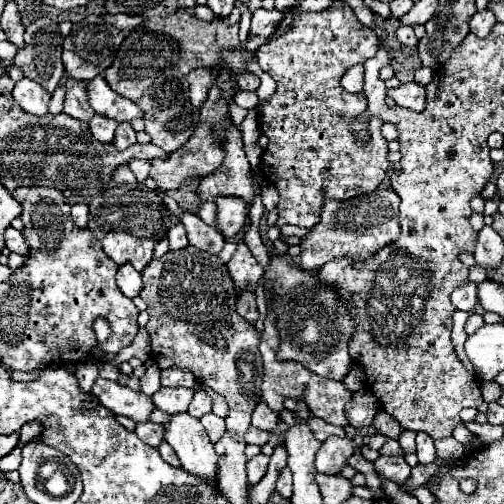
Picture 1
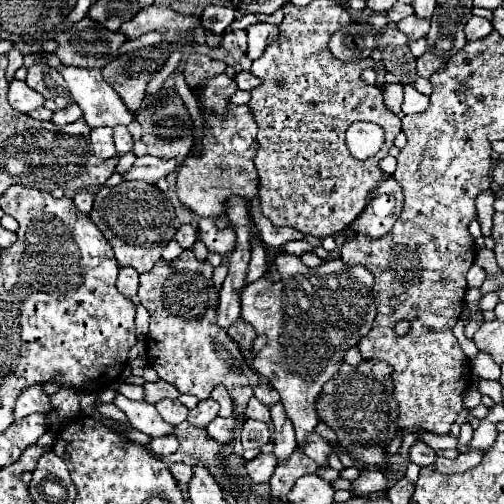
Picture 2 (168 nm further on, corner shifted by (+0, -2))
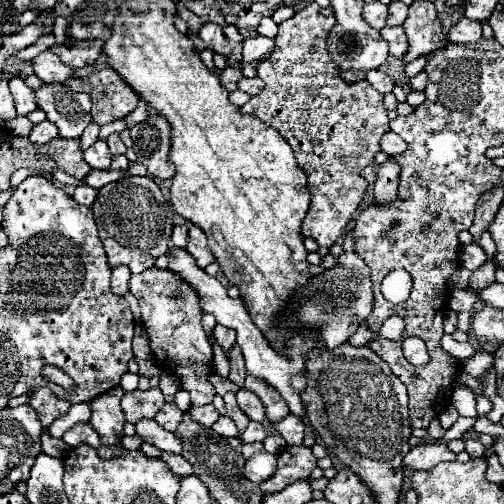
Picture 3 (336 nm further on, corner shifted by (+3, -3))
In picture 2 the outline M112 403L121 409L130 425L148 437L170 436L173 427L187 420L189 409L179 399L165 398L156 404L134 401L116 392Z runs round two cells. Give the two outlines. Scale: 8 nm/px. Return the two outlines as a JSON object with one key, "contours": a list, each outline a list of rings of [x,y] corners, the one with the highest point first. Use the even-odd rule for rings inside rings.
{"contours":[[[[116,392],[112,403],[125,413],[134,429],[147,434],[148,437],[170,436],[170,434],[173,434],[174,426],[161,418],[155,404],[147,403],[145,400],[127,399],[125,395],[118,392]]],[[[165,398],[155,404],[159,415],[165,422],[176,426],[187,420],[189,409],[179,401],[179,399]]]]}

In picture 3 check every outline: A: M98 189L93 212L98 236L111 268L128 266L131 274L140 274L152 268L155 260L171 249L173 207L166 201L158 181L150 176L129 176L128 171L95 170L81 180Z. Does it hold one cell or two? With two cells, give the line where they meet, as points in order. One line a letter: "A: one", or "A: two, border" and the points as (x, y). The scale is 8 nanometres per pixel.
A: two, border (129, 176), (123, 176), (115, 181), (106, 183), (98, 189)

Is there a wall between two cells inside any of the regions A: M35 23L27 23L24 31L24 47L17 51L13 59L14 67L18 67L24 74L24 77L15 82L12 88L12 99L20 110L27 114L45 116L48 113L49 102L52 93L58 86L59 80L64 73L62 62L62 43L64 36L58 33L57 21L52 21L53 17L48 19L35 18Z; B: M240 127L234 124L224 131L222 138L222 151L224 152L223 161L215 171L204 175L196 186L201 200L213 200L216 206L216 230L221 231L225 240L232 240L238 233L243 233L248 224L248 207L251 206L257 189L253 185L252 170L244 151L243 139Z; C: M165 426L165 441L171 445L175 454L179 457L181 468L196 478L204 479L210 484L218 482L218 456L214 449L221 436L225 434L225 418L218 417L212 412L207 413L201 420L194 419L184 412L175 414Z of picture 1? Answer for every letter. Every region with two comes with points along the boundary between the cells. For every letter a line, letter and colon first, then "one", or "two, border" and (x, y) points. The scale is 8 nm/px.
A: two, border (24, 76), (35, 80), (51, 94)
B: two, border (212, 199), (222, 195), (237, 197), (241, 198), (248, 206)
C: two, border (200, 420), (199, 422), (207, 438), (213, 444)

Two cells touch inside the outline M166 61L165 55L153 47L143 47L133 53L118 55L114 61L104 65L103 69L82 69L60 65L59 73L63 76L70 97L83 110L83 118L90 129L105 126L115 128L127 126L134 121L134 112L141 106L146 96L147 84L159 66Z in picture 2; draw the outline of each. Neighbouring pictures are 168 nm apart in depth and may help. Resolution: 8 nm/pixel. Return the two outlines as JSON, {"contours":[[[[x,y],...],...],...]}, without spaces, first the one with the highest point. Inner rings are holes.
{"contours":[[[[156,45],[143,47],[133,53],[118,55],[114,61],[103,66],[101,74],[121,97],[126,108],[136,112],[146,96],[145,91],[151,76],[165,61],[165,55]]],[[[60,65],[59,73],[63,76],[68,87],[70,97],[83,110],[83,118],[90,129],[103,128],[105,126],[115,128],[117,126],[127,126],[134,121],[134,112],[126,108],[121,97],[117,95],[109,83],[103,79],[99,69],[82,69]]]]}

